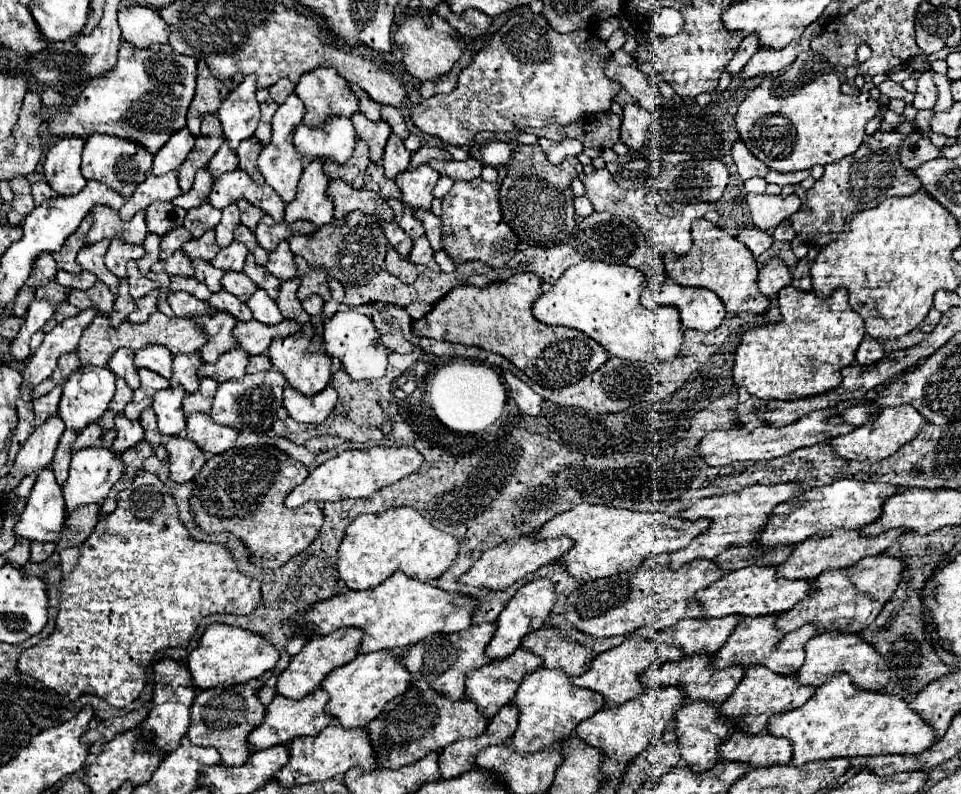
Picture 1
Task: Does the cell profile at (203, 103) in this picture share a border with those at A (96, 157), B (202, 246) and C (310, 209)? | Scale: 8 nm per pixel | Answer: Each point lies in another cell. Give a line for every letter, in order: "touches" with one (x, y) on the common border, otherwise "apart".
A: apart
B: apart
C: apart

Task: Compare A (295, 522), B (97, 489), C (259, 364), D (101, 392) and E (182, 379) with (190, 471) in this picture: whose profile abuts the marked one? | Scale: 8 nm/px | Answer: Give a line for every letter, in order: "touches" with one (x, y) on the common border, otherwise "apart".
A: touches (202, 467)
B: apart
C: apart
D: apart
E: apart

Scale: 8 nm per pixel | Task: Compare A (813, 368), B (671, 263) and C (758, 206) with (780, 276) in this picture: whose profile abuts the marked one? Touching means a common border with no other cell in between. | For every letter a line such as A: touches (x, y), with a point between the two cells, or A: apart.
A: touches (780, 290)
B: touches (758, 287)
C: apart

